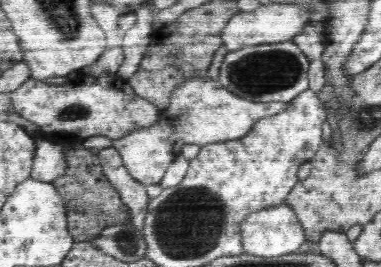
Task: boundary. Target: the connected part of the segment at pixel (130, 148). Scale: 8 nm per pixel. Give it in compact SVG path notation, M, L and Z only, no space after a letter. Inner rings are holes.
M194 76L194 78L188 78L186 82L182 82L173 90L168 108L160 111L158 120L155 120L154 124L146 128L134 129L134 132L130 132L128 136L114 140L112 147L121 154L128 172L138 182L145 185L159 184L170 163L181 154L182 148L186 144L198 144L202 148L213 143L239 140L252 130L253 124L256 124L258 120L274 116L286 107L287 103L285 102L259 103L258 101L243 99L222 87L219 81L211 80L209 77L197 78Z

